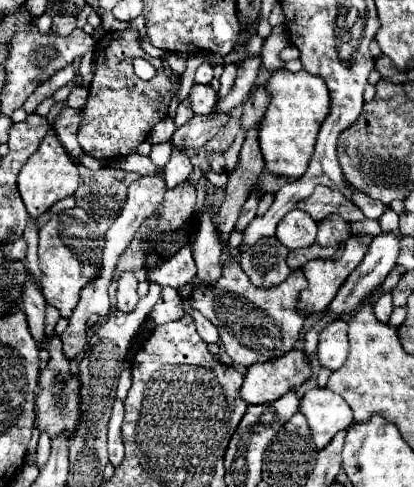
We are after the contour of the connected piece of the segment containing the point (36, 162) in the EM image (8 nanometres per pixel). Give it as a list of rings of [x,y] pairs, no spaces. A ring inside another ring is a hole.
[[[48,133],[44,137],[40,149],[28,159],[28,165],[24,165],[24,169],[18,177],[20,197],[26,205],[28,215],[34,219],[38,219],[42,213],[46,213],[56,201],[74,195],[78,185],[80,185],[80,175],[78,175],[76,163],[72,161],[72,157],[68,157],[68,153],[64,151],[64,147],[60,145],[60,141],[54,133]]]

